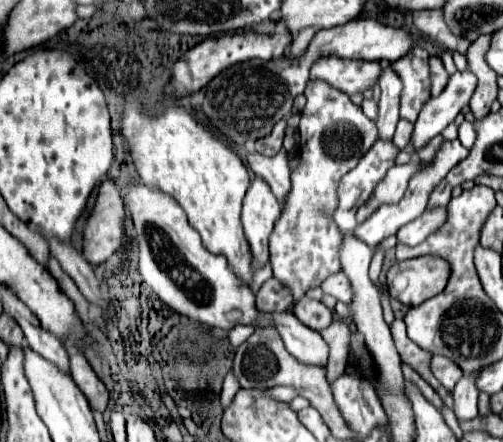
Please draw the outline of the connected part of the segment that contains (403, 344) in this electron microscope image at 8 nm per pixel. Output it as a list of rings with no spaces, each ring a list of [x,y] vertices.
[[[395,319],[395,321],[393,321],[391,333],[393,333],[393,341],[395,341],[395,347],[397,347],[399,355],[401,355],[401,359],[403,359],[407,365],[411,365],[411,367],[413,367],[413,369],[415,369],[415,371],[417,371],[417,373],[419,373],[419,375],[439,393],[439,397],[443,399],[443,403],[451,409],[451,407],[453,407],[451,393],[449,393],[445,387],[441,387],[441,383],[433,377],[433,373],[431,373],[431,369],[429,369],[431,353],[423,351],[419,345],[415,345],[415,343],[407,337],[403,319]]]

